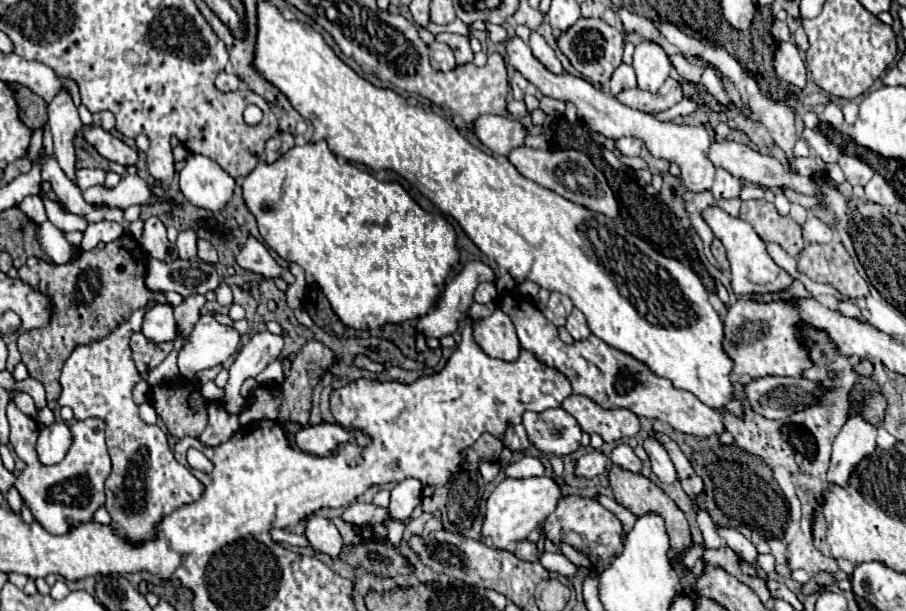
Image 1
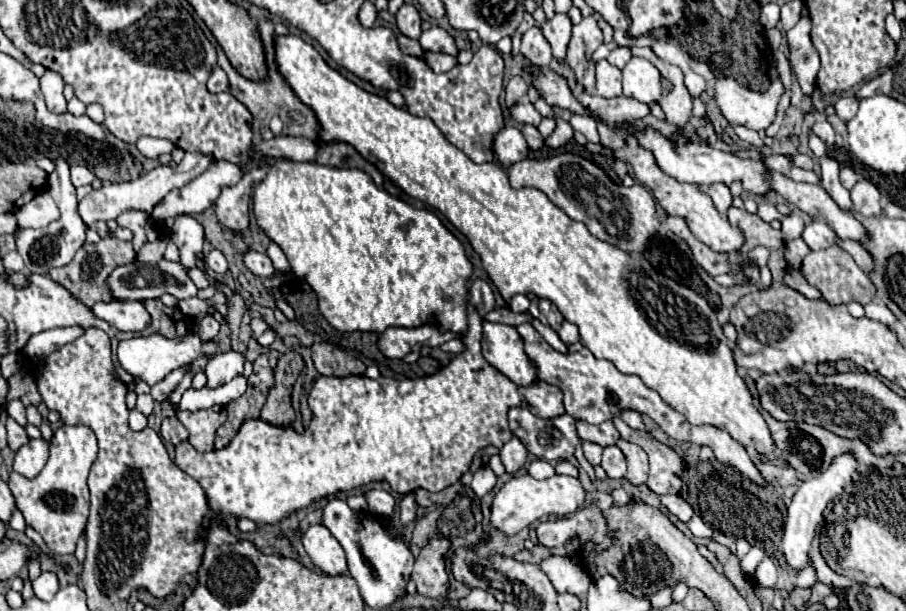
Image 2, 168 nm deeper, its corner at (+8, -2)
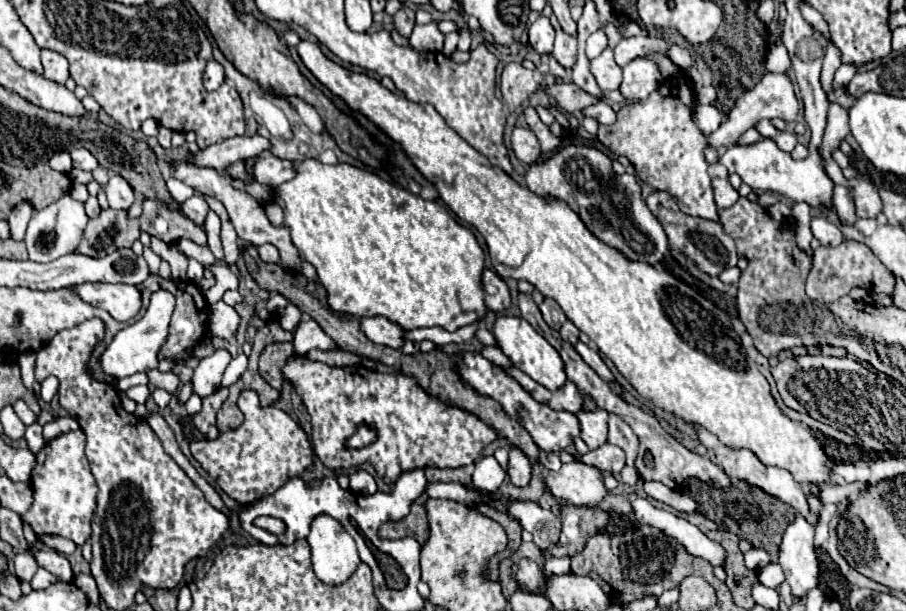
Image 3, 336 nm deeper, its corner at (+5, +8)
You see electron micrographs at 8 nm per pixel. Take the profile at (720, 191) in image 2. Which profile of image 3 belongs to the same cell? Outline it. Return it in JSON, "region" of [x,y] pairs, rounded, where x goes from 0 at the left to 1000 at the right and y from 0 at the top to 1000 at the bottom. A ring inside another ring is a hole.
{"region":[[[788,291],[788,295],[786,295],[786,308],[788,308],[788,331],[790,331],[792,344],[806,340],[806,337],[817,324],[817,318],[806,304],[804,295]]]}

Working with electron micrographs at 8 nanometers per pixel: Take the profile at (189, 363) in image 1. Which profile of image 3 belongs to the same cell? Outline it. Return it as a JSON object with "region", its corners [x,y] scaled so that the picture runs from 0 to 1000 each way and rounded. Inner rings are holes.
{"region":[[[174,475],[166,484],[166,501],[161,514],[148,527],[146,534],[132,540],[126,556],[117,566],[115,579],[110,583],[110,602],[115,612],[124,619],[139,619],[150,609],[161,609],[174,599],[174,573],[185,550],[187,529],[193,502],[193,486],[185,475]]]}

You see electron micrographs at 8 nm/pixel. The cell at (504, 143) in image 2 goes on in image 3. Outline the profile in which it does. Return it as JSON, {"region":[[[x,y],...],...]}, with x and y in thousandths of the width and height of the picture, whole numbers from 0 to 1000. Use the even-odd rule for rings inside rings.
{"region":[[[567,209],[567,216],[565,216],[565,242],[567,242],[570,259],[581,265],[581,268],[592,265],[596,259],[596,252],[598,252],[592,219],[587,213],[583,213],[583,209]]]}

